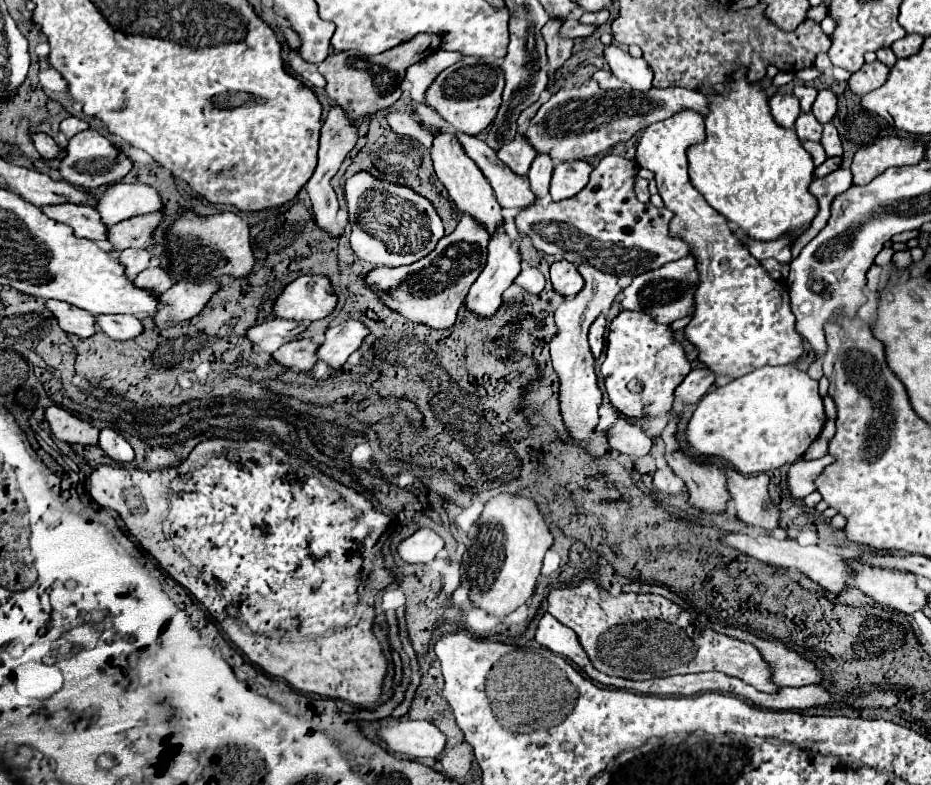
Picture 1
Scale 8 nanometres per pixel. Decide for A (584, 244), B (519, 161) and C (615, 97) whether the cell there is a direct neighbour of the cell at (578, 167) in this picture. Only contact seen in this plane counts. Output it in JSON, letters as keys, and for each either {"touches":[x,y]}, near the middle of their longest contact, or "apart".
{"A":{"touches":[574,194]},"B":"apart","C":{"touches":[572,160]}}

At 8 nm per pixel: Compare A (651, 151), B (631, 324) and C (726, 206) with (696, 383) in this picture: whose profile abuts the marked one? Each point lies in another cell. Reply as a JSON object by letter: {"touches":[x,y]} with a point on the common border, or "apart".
{"A":{"touches":[709,370]},"B":{"touches":[681,382]},"C":"apart"}

